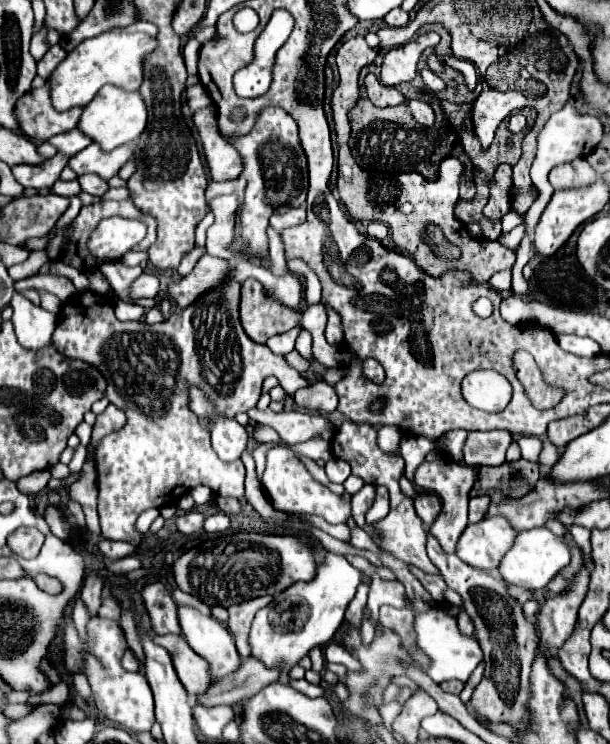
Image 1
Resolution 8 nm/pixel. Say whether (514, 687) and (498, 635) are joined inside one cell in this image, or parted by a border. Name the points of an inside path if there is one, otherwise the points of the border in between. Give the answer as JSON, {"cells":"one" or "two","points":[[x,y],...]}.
{"cells":"one","points":[[506,662]]}

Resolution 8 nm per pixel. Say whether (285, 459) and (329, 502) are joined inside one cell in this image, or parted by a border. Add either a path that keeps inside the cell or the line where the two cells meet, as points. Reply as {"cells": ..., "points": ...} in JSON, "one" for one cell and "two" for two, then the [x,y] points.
{"cells":"one","points":[[278,460],[290,489]]}

